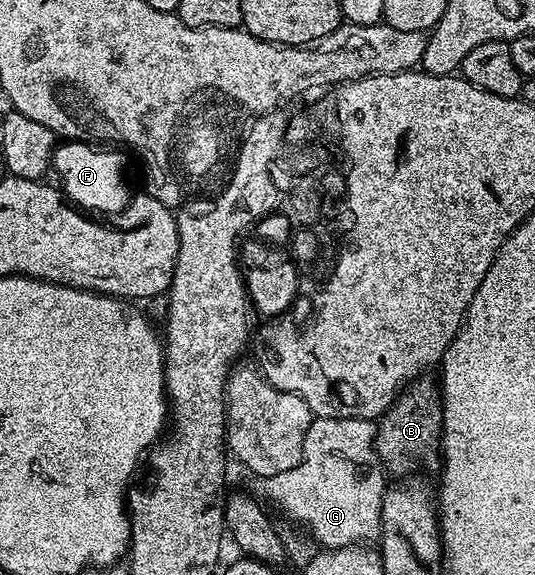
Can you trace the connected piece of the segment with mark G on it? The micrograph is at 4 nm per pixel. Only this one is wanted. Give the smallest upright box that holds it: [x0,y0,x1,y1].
[258,418,385,549]

